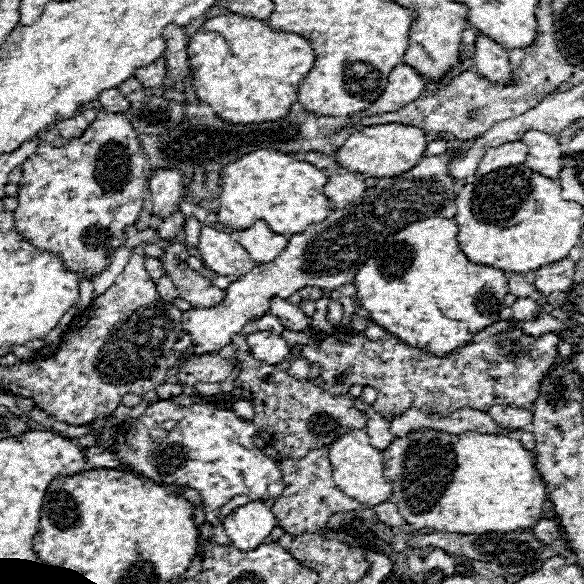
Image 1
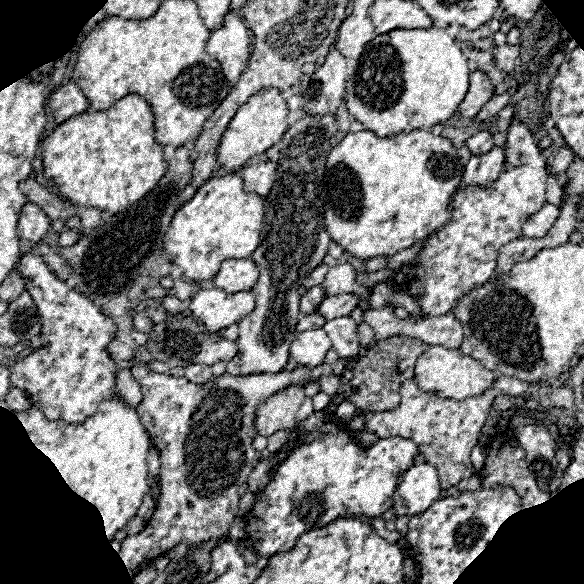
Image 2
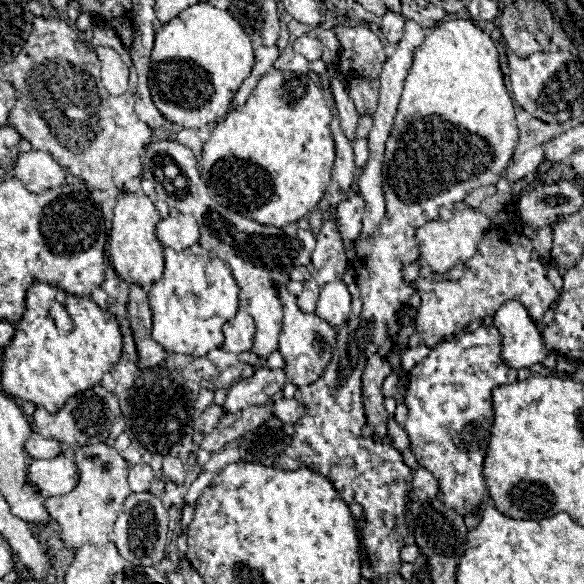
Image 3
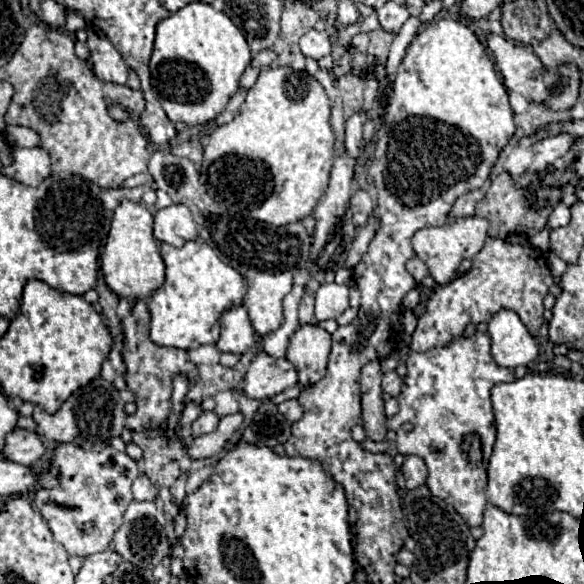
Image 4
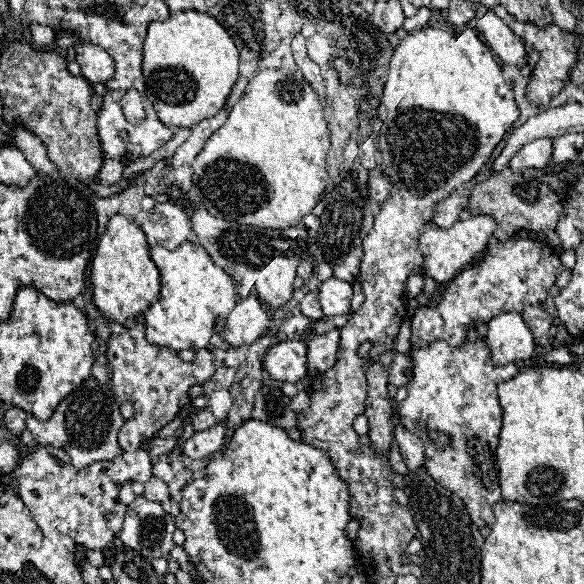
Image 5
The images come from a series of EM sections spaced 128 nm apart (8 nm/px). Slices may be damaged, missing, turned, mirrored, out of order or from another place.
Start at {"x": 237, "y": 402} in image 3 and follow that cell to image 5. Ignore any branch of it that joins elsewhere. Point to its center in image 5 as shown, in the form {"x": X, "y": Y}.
{"x": 284, "y": 361}

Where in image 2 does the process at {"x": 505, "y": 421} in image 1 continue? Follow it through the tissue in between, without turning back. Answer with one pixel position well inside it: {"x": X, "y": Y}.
{"x": 538, "y": 226}

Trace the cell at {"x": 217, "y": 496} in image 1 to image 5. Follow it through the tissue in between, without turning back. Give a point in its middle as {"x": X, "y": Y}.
{"x": 454, "y": 390}

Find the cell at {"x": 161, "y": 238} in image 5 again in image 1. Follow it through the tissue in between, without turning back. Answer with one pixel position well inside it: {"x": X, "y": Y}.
{"x": 345, "y": 189}

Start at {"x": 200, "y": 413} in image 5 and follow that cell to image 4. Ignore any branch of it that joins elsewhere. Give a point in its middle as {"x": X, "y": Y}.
{"x": 207, "y": 421}

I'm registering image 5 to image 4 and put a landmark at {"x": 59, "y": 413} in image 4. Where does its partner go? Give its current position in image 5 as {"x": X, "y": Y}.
{"x": 53, "y": 421}

